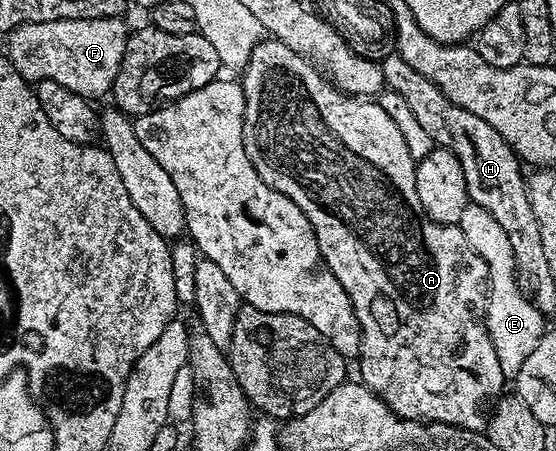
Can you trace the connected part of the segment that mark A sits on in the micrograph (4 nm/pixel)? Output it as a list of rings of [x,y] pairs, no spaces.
[[[268,37],[258,44],[254,53],[250,53],[250,61],[242,68],[242,75],[244,75],[244,79],[242,78],[244,89],[242,141],[246,149],[246,157],[250,157],[258,177],[262,177],[262,181],[266,181],[270,189],[290,197],[290,201],[294,201],[294,205],[298,205],[298,209],[306,213],[306,221],[314,229],[314,237],[318,241],[322,262],[328,266],[330,273],[334,273],[334,277],[338,277],[342,289],[346,289],[360,326],[359,382],[369,387],[394,414],[404,419],[445,423],[462,429],[483,432],[486,427],[486,408],[490,401],[495,400],[505,390],[503,387],[506,383],[502,365],[498,365],[498,353],[494,353],[494,345],[490,341],[490,333],[484,320],[484,314],[488,308],[488,266],[486,261],[482,261],[482,257],[478,257],[470,241],[466,241],[458,225],[436,223],[422,209],[422,201],[418,201],[416,188],[417,160],[414,155],[412,159],[412,151],[408,148],[408,139],[404,136],[403,129],[392,120],[392,115],[386,108],[379,107],[376,101],[365,101],[360,97],[345,95],[305,56],[290,49],[278,39]]]

